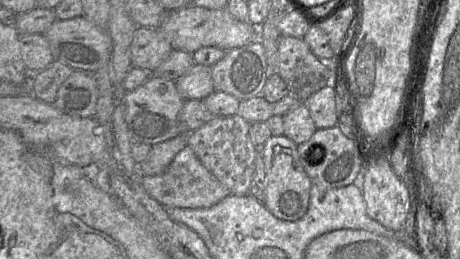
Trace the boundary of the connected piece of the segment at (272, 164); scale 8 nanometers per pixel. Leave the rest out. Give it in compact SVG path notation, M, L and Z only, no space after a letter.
M285 135L271 136L261 147L266 167L266 190L264 205L277 218L297 221L307 212L312 180L304 171L298 156L297 144Z

